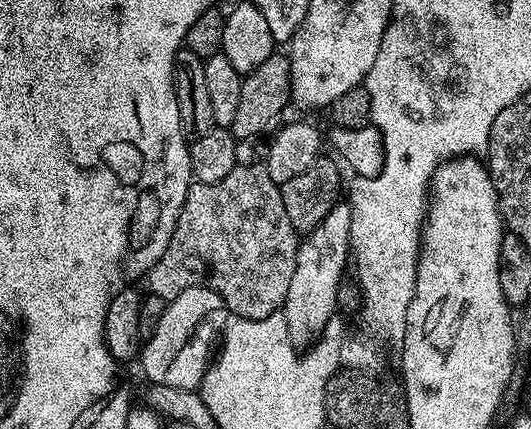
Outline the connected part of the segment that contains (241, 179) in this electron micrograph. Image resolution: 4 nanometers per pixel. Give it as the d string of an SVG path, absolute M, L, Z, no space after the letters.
M256 162L254 164L236 164L221 182L216 184L192 183L191 189L185 194L185 202L181 214L175 223L173 234L169 238L169 246L165 246L165 254L157 258L157 262L149 269L145 277L148 284L150 295L160 296L166 300L177 298L181 290L190 288L208 288L213 290L221 297L228 313L240 316L241 318L265 318L266 316L276 315L282 309L285 298L289 294L289 282L293 282L293 270L297 266L297 250L299 249L300 233L296 232L293 222L289 222L289 214L285 214L285 202L281 202L281 190L279 184L269 178L269 170L266 163Z

